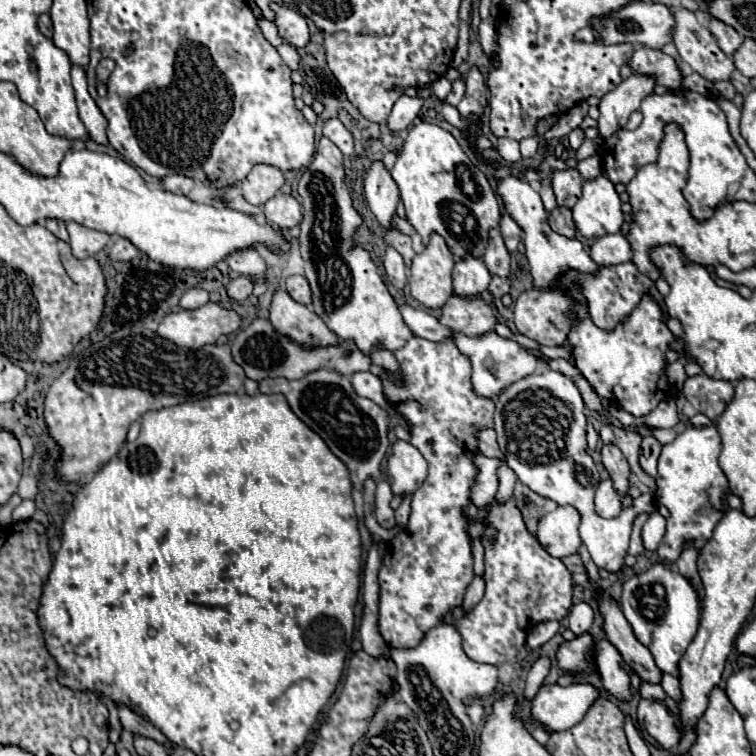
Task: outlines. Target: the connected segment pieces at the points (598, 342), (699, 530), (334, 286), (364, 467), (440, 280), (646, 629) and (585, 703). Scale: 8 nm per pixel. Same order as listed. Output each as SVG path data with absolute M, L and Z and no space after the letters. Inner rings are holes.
M573 289L573 297L577 299L575 311L579 315L579 323L571 329L565 345L573 345L575 365L595 387L597 395L633 415L645 415L655 409L659 401L673 397L673 389L669 387L663 363L663 355L667 353L669 341L673 341L673 333L663 321L659 303L651 295L645 295L639 307L627 317L627 321L605 333L589 321L585 299L581 297L579 289Z
M717 425L707 427L687 427L681 435L677 435L675 441L661 447L659 463L657 463L657 503L665 505L671 513L667 519L667 533L663 541L657 547L657 555L663 561L675 563L685 547L685 543L691 543L695 549L701 549L719 519L725 515L727 503L725 495L729 493L729 483L725 473L721 471L717 457L721 453L721 439Z
M321 137L313 161L297 183L297 193L303 207L297 239L305 261L305 277L313 291L313 311L337 337L353 339L365 355L369 355L377 341L389 351L401 349L413 333L409 333L409 327L401 321L397 303L377 273L369 251L355 243L363 219L353 207L351 193L345 187L343 155L327 137Z
M319 369L297 381L289 381L283 377L263 379L259 383L259 391L283 393L293 413L303 423L307 423L315 433L319 433L321 439L327 443L327 447L347 465L351 481L359 491L363 489L363 481L367 479L367 475L379 477L381 459L389 449L387 429L391 421L389 415L379 405L355 393L349 377L333 373L331 369Z
M431 233L425 251L413 257L409 273L411 295L429 309L441 309L453 293L451 271L453 253L439 233Z
M657 563L647 573L633 575L623 583L621 611L633 627L637 641L651 651L657 667L663 673L679 677L679 659L687 651L687 645L693 641L699 627L699 597L691 583L679 573Z
M577 683L569 687L541 685L531 701L531 719L549 733L565 731L581 721L595 699L597 689L589 683Z

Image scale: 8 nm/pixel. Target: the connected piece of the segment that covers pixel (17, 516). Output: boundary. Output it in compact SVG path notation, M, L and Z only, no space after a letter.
M23 501L15 511L13 511L13 521L25 521L25 519L31 519L33 515L33 509L35 509L35 503L33 501Z

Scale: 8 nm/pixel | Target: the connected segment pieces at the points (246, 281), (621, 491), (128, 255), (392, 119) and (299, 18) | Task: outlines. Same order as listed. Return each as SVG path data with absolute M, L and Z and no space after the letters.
M237 277L233 279L229 285L227 285L227 295L235 301L245 301L251 297L251 291L253 291L253 281L249 277Z
M603 445L601 457L603 457L603 465L609 471L609 477L613 481L613 489L617 491L617 495L621 499L621 505L631 507L633 497L627 495L631 489L631 469L629 469L625 455L617 449L617 445Z
M115 237L109 245L109 257L115 261L131 261L133 257L137 257L137 253L139 249L125 237Z
M421 85L417 87L417 95L415 97L407 97L407 95L401 95L393 109L391 109L391 115L389 115L389 129L391 131L403 131L407 129L413 119L419 115L421 107L423 107L423 101L431 95L431 85Z
M269 3L271 11L275 13L275 25L279 31L279 37L285 43L291 43L295 47L305 47L309 43L309 29L303 15L299 15L295 9L279 3Z

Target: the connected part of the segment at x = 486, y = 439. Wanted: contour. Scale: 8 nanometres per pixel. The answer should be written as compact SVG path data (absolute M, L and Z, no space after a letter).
M485 429L481 433L477 433L479 437L479 453L485 457L501 457L499 445L495 441L495 431L493 429Z

